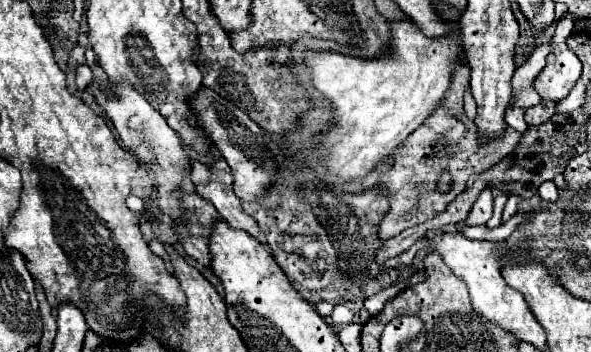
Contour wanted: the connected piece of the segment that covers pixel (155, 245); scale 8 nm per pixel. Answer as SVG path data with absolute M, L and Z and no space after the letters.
M152 240L149 243L149 247L151 249L152 252L154 252L155 254L157 254L158 256L161 256L161 258L163 258L164 262L165 262L165 267L167 269L167 271L170 274L174 273L174 268L173 265L170 262L170 258L168 253L166 252L163 244L161 244L158 240Z

